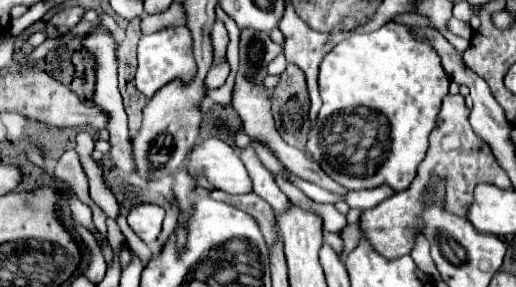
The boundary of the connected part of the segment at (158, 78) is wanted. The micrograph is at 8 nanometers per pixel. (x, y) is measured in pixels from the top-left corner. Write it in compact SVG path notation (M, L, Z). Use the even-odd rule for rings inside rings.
M168 26L140 38L136 86L146 98L152 98L162 86L166 86L172 80L190 82L194 76L196 76L196 62L192 54L192 36L186 26Z

